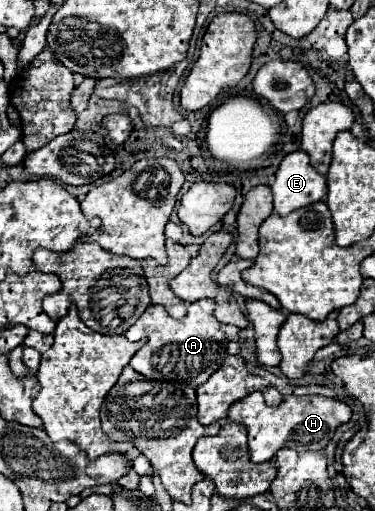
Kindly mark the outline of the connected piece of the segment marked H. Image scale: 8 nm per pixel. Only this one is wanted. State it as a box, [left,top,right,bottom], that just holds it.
[226,391,352,463]

